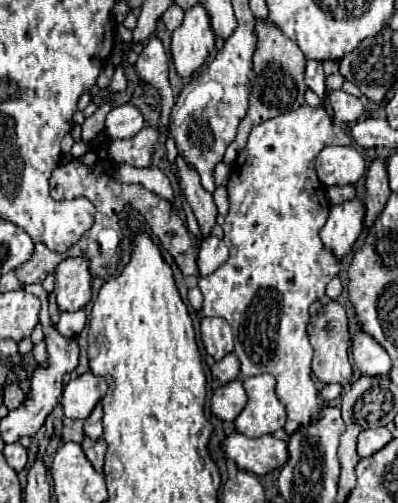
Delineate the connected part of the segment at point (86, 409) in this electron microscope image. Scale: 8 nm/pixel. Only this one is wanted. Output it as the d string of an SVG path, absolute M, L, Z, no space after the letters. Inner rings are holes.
M86 372L68 382L62 392L62 408L68 418L88 418L94 406L108 390L108 382L102 376Z

